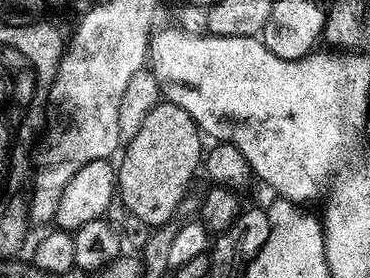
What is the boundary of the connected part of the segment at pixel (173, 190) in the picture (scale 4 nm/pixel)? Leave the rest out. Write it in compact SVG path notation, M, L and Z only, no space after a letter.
M160 101L148 117L144 117L144 125L140 125L140 133L125 144L126 156L122 164L117 164L118 194L131 215L140 217L141 221L153 229L163 223L171 222L178 215L178 206L187 198L190 182L194 174L200 171L204 158L204 136L198 127L180 109L180 105L172 105Z

